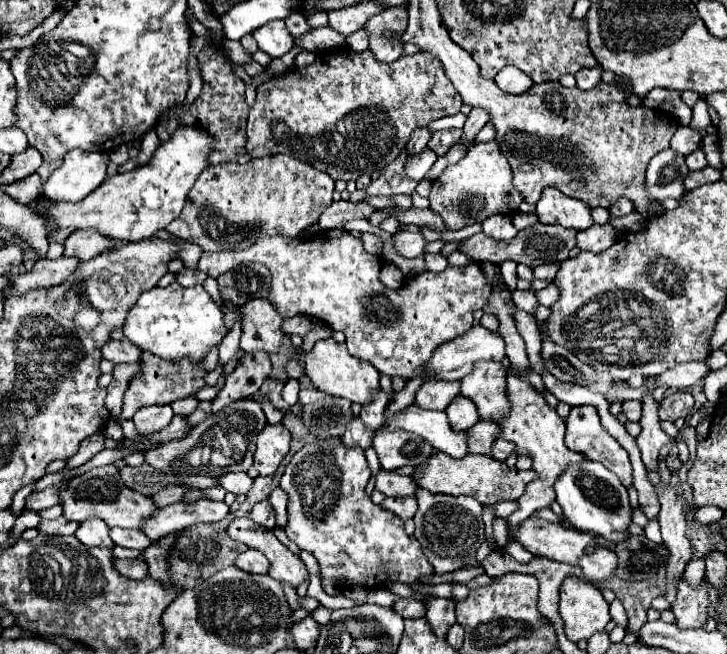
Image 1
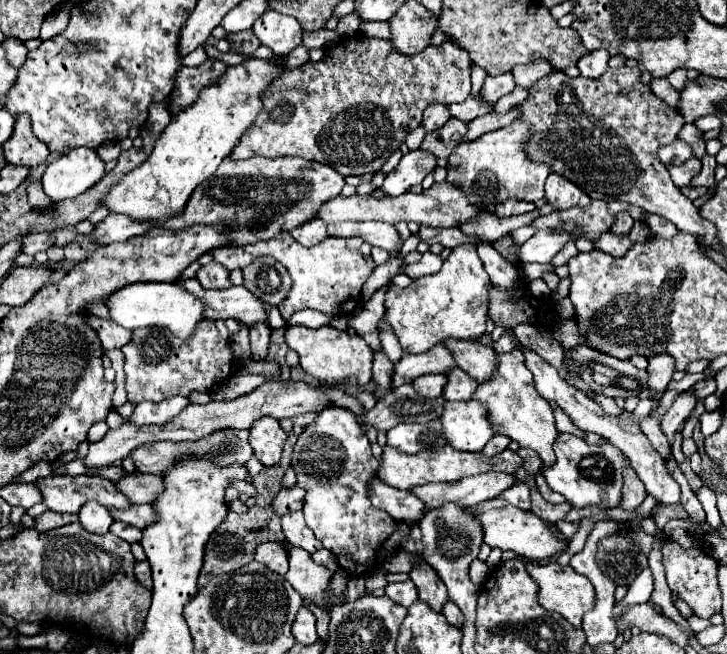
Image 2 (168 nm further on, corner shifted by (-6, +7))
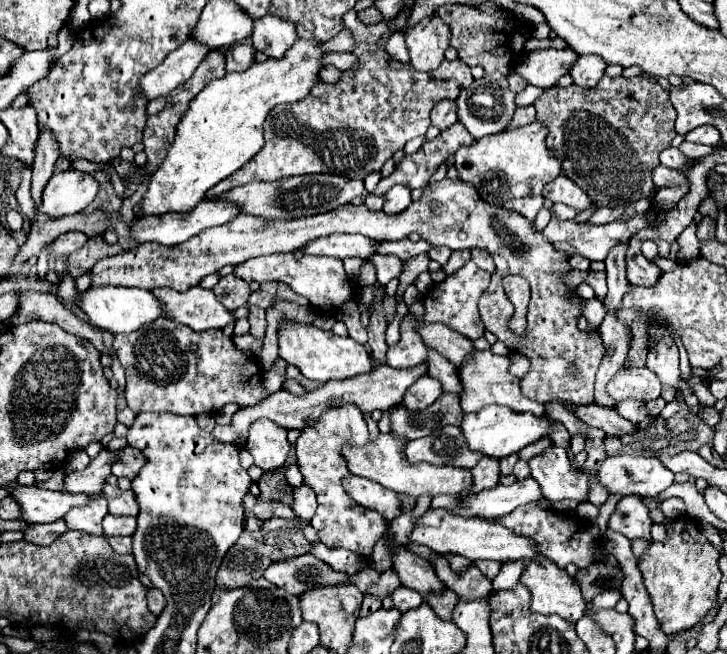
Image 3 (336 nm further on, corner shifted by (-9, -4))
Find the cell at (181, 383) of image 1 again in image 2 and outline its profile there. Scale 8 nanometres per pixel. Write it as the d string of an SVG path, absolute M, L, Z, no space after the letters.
M200 321L192 337L182 341L170 329L164 327L144 327L134 329L132 339L122 349L124 353L124 373L126 373L126 393L132 405L142 401L162 401L166 397L184 395L192 391L212 391L224 383L234 371L234 355L230 341L222 339L214 321Z

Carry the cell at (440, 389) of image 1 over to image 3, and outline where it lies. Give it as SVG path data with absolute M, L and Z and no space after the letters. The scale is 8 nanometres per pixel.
M421 376L405 394L403 398L403 406L407 406L409 410L423 410L427 406L431 406L439 394L441 394L441 384L439 380L431 378L431 376Z

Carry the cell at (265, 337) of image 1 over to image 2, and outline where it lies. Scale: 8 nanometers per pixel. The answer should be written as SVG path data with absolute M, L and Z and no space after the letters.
M184 279L176 283L204 303L206 319L212 321L236 319L236 321L244 321L246 325L252 325L256 321L266 321L266 311L262 307L262 301L256 299L252 293L248 293L248 289L244 287L218 291L218 289L204 289L196 279Z

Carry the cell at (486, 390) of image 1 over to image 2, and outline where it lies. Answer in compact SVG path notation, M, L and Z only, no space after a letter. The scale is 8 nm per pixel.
M448 337L444 345L450 349L456 365L476 381L486 381L496 369L496 353L480 341L464 341Z

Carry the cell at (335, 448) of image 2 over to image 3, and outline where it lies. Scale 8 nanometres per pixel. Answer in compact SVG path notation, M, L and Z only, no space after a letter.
M343 404L327 410L319 422L301 430L301 436L295 442L297 448L297 466L303 474L303 482L311 486L317 494L317 512L311 520L317 530L319 542L327 548L345 548L359 556L369 558L373 554L375 542L387 532L387 520L375 510L367 510L361 504L355 504L343 488L343 480L351 476L347 460L341 452L345 446L363 446L369 442L367 424L361 410L353 404Z

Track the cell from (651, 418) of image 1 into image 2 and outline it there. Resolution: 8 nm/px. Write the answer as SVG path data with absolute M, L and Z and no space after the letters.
M656 353L648 359L648 387L654 391L666 391L666 385L672 381L674 371L674 359L668 353Z

